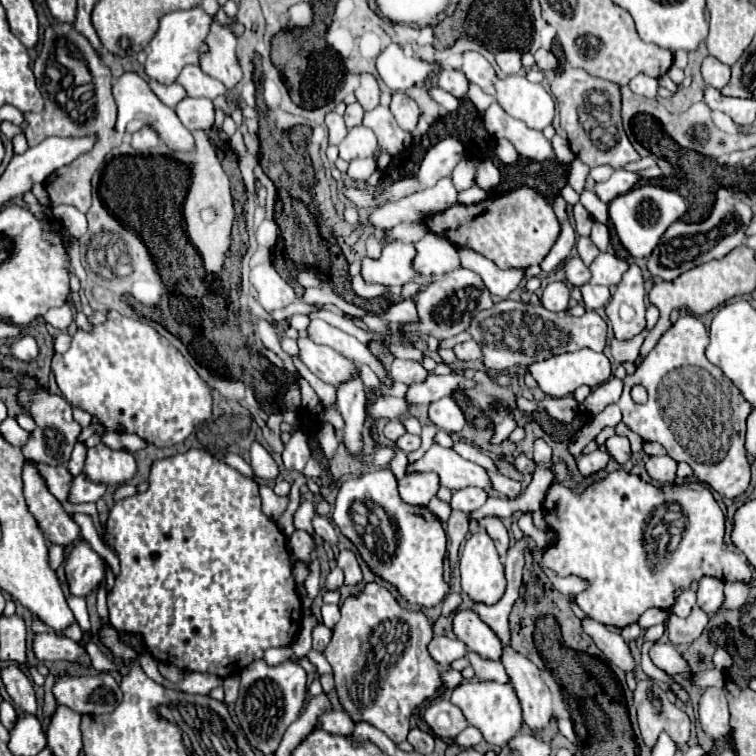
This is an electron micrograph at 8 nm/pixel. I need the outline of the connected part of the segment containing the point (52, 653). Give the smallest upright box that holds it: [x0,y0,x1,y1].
[32,634,90,666]

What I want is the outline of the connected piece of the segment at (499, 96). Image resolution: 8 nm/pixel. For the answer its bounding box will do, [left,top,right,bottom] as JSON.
[496,74,554,130]

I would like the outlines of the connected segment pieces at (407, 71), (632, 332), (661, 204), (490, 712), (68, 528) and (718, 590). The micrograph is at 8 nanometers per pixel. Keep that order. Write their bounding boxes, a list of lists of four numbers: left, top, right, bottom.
[[376,44,438,92],[606,264,646,340],[610,186,686,258],[450,682,522,746],[22,460,80,546],[698,576,724,614]]

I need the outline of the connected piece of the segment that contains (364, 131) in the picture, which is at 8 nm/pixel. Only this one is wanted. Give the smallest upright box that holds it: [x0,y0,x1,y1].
[340,126,378,160]

